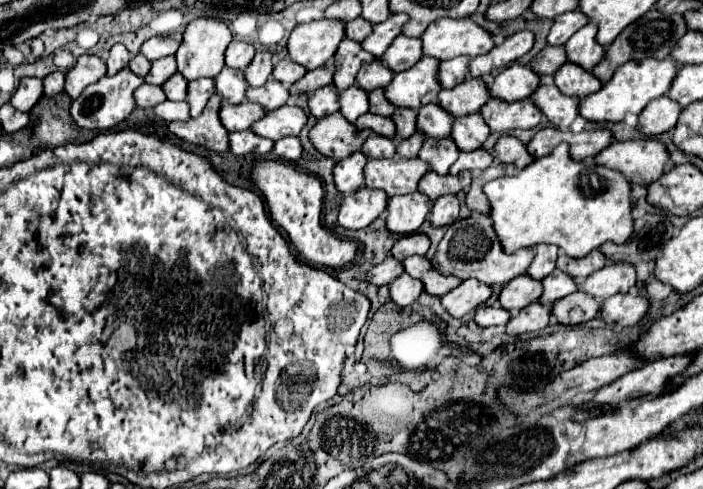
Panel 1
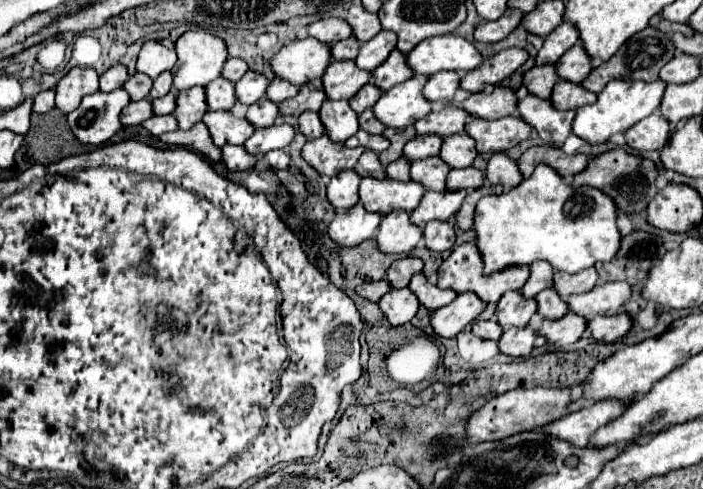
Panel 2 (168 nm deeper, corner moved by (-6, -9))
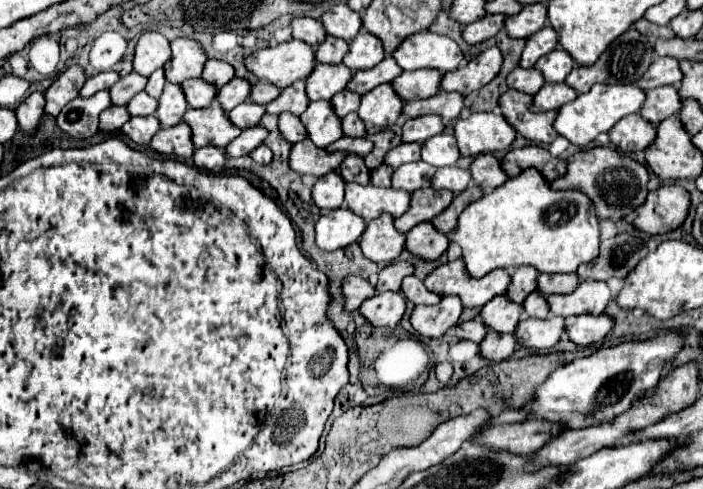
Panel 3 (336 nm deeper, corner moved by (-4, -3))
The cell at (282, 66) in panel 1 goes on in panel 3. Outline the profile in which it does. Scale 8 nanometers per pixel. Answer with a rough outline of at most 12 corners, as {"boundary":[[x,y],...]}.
{"boundary":[[258,81],[250,89],[250,101],[266,105],[278,97],[280,89]]}

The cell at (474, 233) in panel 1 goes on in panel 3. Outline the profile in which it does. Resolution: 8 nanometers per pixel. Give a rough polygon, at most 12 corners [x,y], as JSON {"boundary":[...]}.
{"boundary":[[456,259],[424,279],[440,297],[460,297],[482,307],[508,289],[504,269],[482,279],[468,277]]}

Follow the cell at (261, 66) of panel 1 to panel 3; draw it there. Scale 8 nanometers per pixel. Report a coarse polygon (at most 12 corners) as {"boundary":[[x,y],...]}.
{"boundary":[[234,77],[218,89],[216,99],[228,113],[244,103],[248,81]]}

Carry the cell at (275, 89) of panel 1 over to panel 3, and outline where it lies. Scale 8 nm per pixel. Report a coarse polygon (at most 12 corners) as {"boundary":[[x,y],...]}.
{"boundary":[[252,101],[228,111],[230,123],[240,129],[256,127],[264,105]]}

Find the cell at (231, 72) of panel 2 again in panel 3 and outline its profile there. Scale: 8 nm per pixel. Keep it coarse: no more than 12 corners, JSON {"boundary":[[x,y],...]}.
{"boundary":[[208,59],[200,75],[214,87],[226,85],[234,69],[226,61]]}

